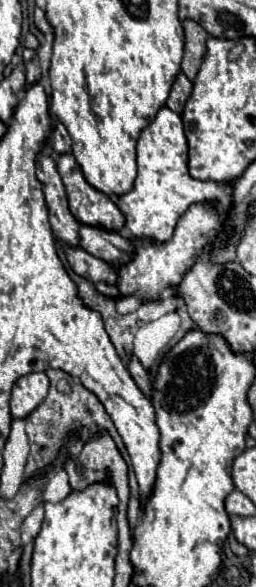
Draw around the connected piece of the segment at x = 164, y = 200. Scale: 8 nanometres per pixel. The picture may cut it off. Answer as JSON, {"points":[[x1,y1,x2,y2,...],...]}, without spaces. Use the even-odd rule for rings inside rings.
{"points":[[163,107,155,121,141,131,137,141,137,179,131,193,117,199,117,207,127,219,127,229,133,237,151,237,153,241,169,241,179,217,193,203,211,203,217,213,227,213,233,201,233,181,215,183,199,181,189,175,187,167,187,139,183,123,177,113]]}

